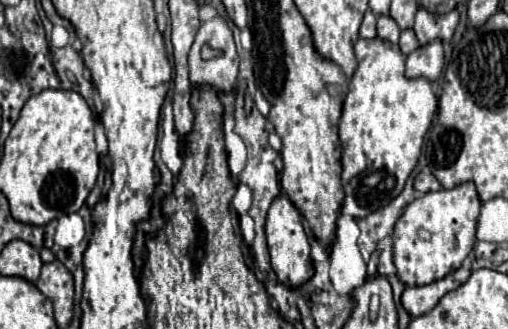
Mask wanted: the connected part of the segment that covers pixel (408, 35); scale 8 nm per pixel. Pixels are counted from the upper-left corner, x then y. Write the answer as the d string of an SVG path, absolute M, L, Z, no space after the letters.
M406 28L406 30L402 30L402 34L400 34L400 48L402 48L402 52L404 54L410 54L414 48L418 48L420 44L418 44L418 38L416 38L416 34L414 34L414 30L412 28Z

